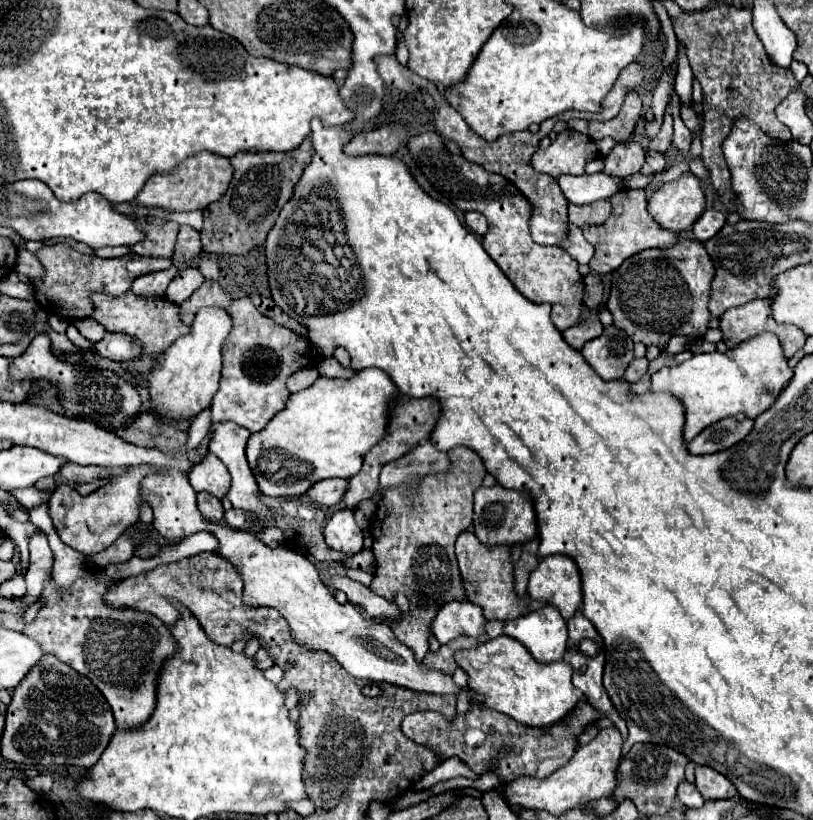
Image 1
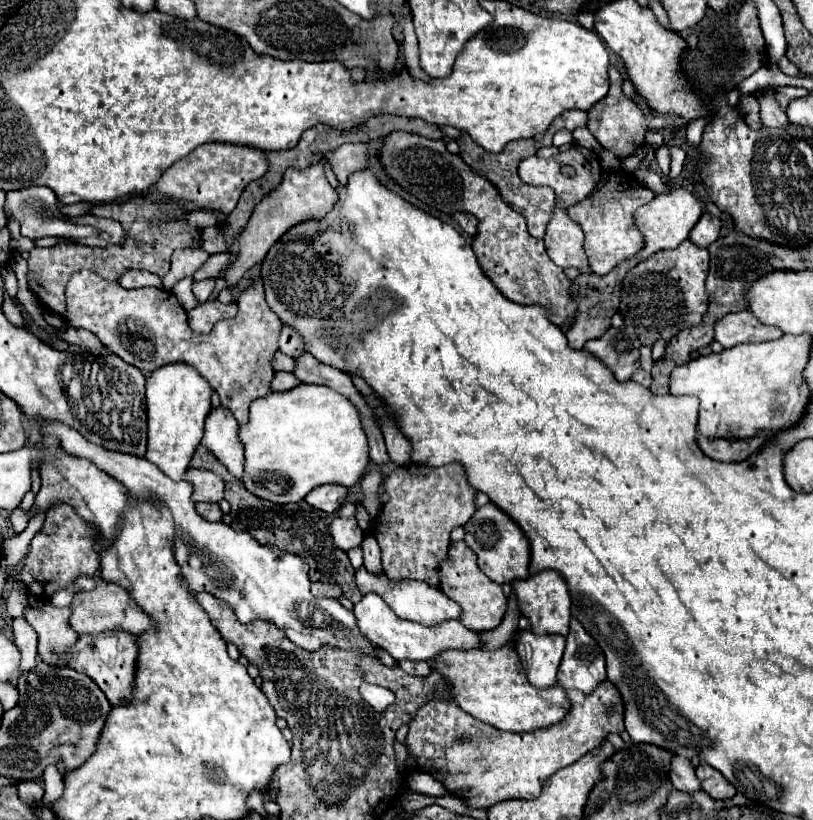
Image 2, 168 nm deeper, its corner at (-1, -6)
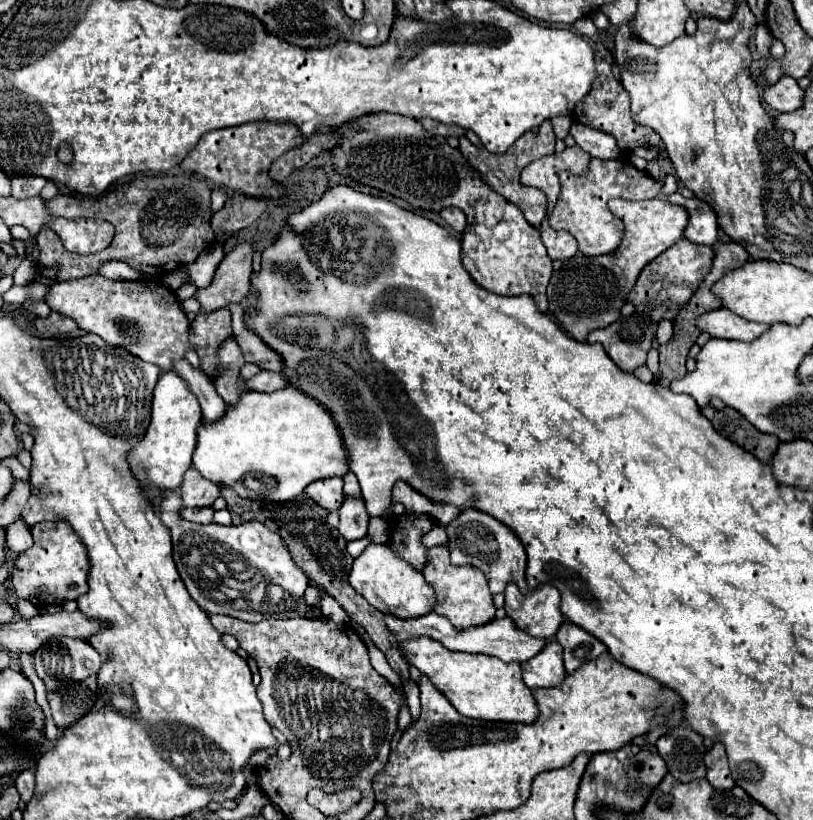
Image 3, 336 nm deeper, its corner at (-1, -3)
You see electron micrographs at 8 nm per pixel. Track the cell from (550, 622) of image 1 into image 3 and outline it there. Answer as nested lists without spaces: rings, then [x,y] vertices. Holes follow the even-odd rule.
[[[549,641],[539,655],[529,659],[527,663],[521,663],[521,667],[523,667],[523,681],[529,689],[553,687],[567,677],[561,661],[561,647],[555,641]]]

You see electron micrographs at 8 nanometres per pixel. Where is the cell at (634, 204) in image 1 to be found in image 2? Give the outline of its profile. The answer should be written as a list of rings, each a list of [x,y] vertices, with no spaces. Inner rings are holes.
[[[613,170],[603,176],[603,180],[595,186],[595,190],[583,202],[579,202],[567,210],[569,218],[575,220],[581,226],[581,230],[585,232],[585,246],[583,248],[589,258],[589,268],[595,274],[605,276],[617,264],[633,258],[639,250],[643,250],[645,236],[635,226],[633,214],[639,206],[647,204],[653,196],[655,194],[649,188],[645,188],[643,184],[639,184],[637,178],[631,176],[631,172]]]

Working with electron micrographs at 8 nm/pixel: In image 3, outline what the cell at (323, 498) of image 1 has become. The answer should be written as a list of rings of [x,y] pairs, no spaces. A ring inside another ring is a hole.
[[[331,477],[331,479],[321,479],[321,481],[313,481],[305,493],[323,509],[327,511],[335,511],[341,507],[343,503],[343,479],[341,477]]]

